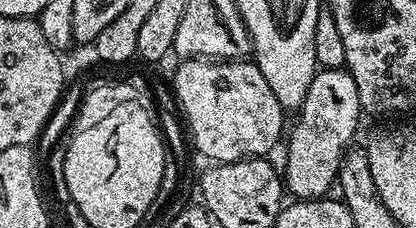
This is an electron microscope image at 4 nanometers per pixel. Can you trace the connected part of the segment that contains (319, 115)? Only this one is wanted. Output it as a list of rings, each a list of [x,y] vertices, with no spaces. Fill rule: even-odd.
[[[323,68],[318,71],[315,75],[315,79],[309,84],[309,88],[305,92],[305,100],[302,106],[299,107],[297,111],[297,117],[299,117],[299,123],[296,124],[295,128],[290,129],[289,137],[286,139],[287,142],[287,174],[285,170],[285,186],[288,191],[291,190],[295,193],[294,197],[299,200],[319,200],[324,197],[323,194],[331,185],[337,182],[340,177],[340,167],[343,165],[343,157],[348,151],[349,147],[352,145],[351,137],[355,134],[355,129],[359,126],[359,114],[361,115],[361,107],[359,105],[359,97],[357,96],[357,84],[355,83],[355,77],[351,74],[350,70],[346,68]]]

